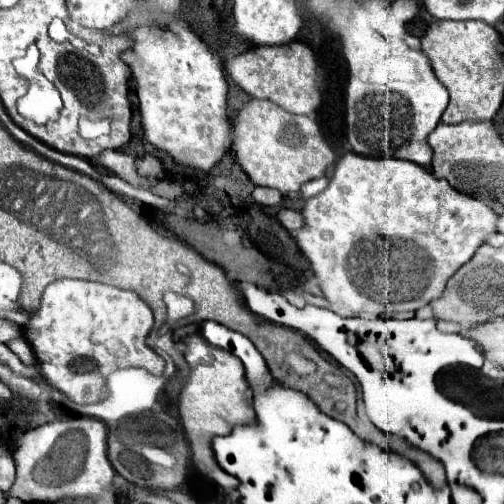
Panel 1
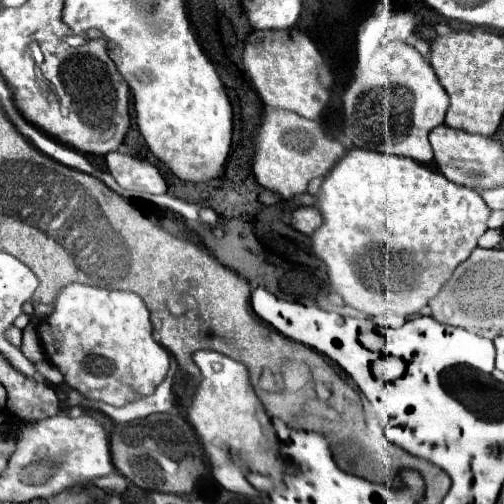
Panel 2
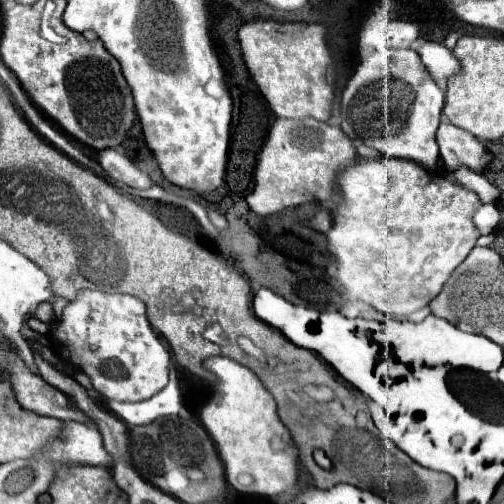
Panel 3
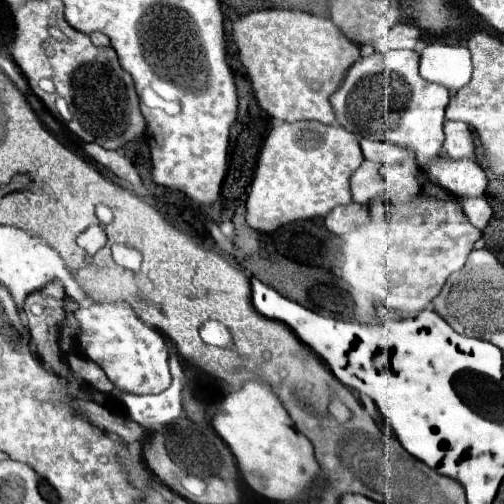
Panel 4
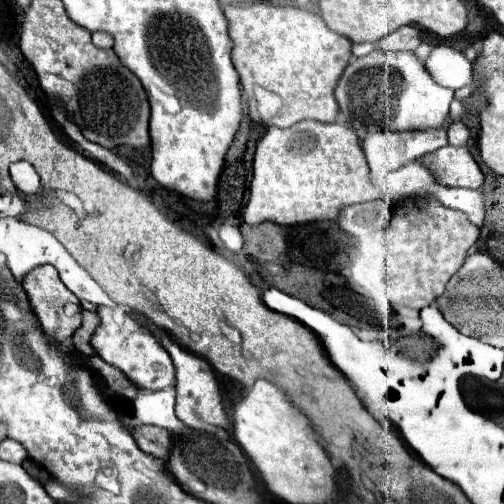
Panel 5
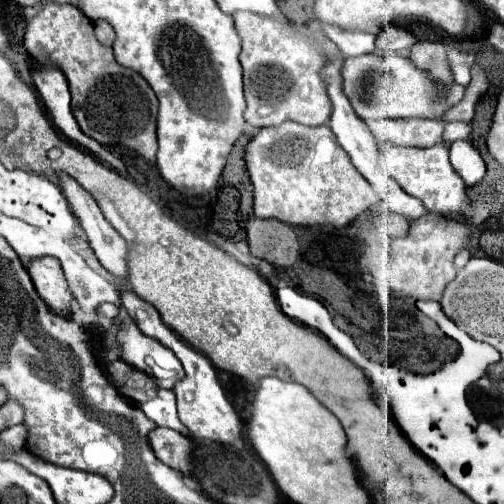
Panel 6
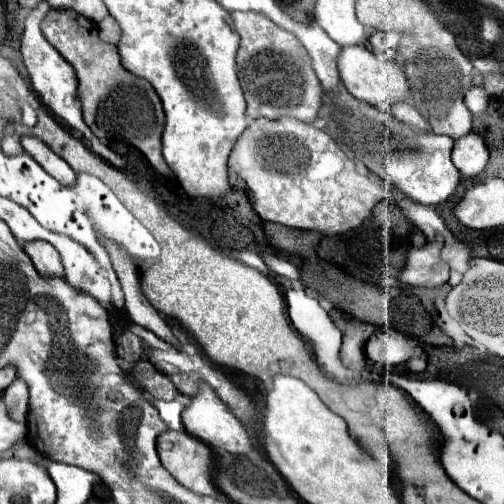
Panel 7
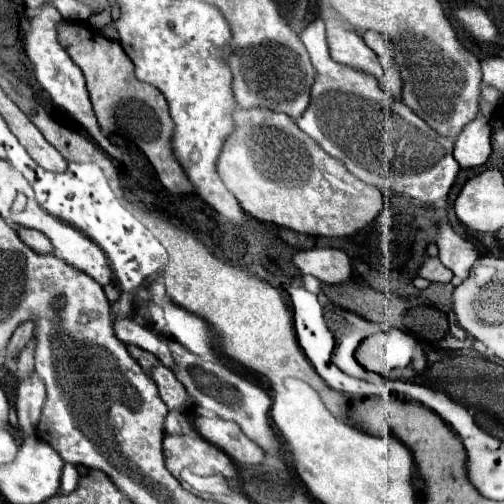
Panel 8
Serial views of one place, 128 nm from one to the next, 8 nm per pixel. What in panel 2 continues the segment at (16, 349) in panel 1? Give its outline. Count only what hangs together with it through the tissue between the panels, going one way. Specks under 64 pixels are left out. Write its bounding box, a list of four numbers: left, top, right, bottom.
[20,318,44,362]

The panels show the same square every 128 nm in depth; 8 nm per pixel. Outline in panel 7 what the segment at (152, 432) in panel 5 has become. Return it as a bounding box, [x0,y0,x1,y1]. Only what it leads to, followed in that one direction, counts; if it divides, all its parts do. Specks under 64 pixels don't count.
[156,430,222,498]

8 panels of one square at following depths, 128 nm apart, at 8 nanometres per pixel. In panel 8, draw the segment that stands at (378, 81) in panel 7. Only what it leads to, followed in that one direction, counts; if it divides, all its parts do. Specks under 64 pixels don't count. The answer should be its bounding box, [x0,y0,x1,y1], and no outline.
[326,18,380,78]

